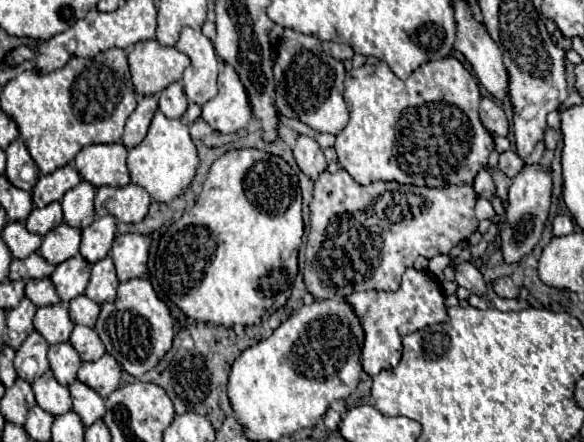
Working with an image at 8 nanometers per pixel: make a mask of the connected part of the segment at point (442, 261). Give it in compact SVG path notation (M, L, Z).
M442 254L442 256L436 256L436 258L430 260L428 270L430 270L436 278L442 278L442 270L444 270L446 266L450 266L450 258L448 258L446 254Z

